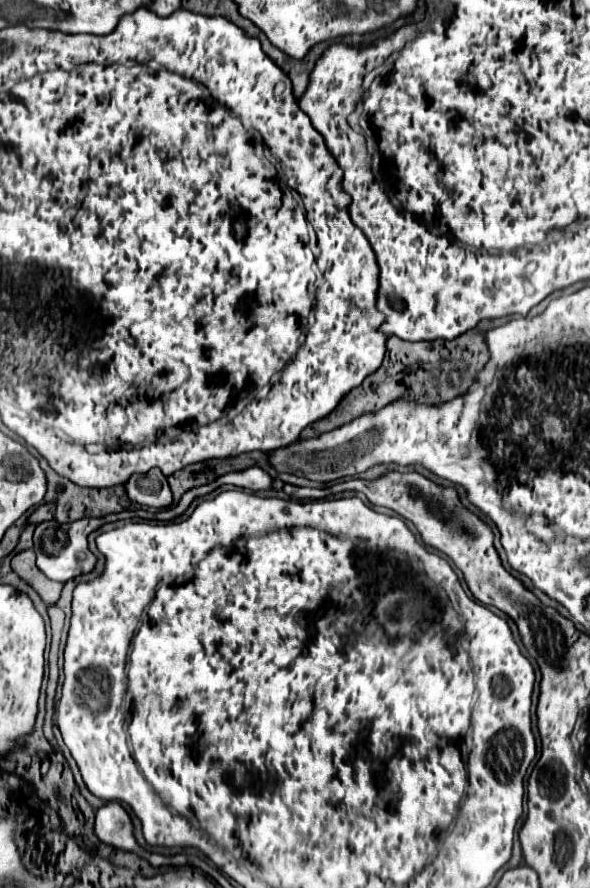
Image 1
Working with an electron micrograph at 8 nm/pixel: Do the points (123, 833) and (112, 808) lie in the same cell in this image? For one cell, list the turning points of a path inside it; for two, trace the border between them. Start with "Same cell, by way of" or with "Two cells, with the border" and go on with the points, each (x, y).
Same cell, by way of (117, 822)

